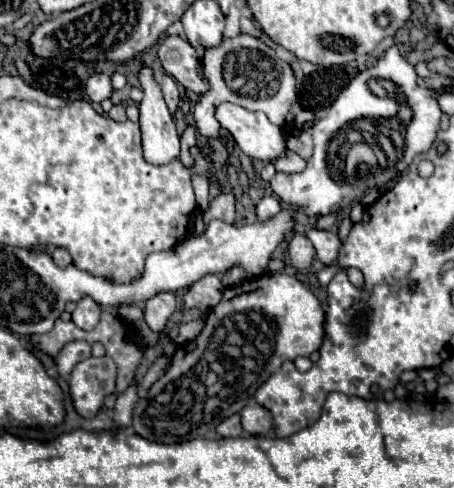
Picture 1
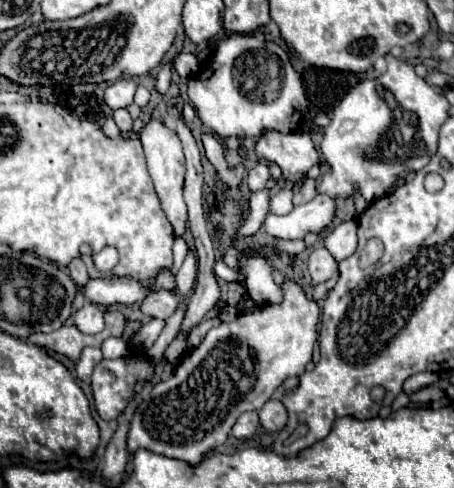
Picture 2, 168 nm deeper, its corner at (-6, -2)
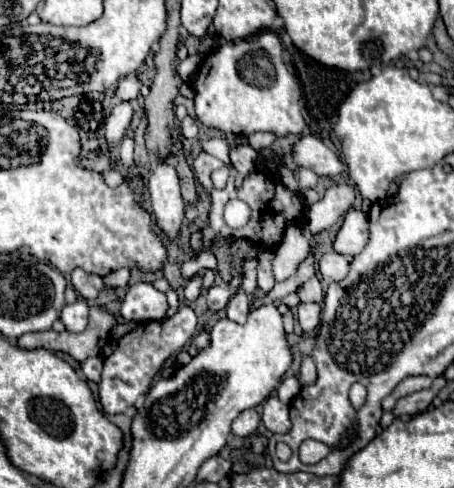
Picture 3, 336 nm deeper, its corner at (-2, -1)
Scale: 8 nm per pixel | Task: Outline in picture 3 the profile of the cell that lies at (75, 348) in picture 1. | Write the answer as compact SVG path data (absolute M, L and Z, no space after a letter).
M88 357L82 365L80 365L84 377L88 381L98 383L100 381L100 373L102 373L102 357Z

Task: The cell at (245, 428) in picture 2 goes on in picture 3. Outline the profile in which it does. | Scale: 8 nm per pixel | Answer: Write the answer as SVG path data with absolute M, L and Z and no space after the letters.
M246 409L244 413L240 413L234 423L232 423L232 433L236 437L248 437L256 433L256 427L260 423L260 415L256 413L256 409Z

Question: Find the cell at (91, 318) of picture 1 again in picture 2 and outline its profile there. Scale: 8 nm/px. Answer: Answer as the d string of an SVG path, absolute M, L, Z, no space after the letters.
M86 302L78 312L72 314L72 318L74 326L84 334L98 334L104 330L104 314L92 302Z

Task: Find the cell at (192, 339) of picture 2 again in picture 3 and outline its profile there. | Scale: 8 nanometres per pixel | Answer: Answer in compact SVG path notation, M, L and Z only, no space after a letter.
M204 329L204 331L200 331L200 333L196 333L196 335L194 335L194 339L192 339L192 341L190 341L190 345L186 347L186 351L194 357L200 349L204 349L204 347L208 345L208 341L210 341L210 337L208 337L208 331Z

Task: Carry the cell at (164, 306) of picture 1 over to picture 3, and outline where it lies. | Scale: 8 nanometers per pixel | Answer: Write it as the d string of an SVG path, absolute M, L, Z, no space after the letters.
M136 283L128 289L120 307L120 315L126 321L144 323L144 321L162 319L166 309L168 309L168 303L164 293L154 289L152 283Z

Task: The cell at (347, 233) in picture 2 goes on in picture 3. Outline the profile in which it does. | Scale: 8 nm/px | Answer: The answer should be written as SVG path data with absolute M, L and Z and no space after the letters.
M354 207L344 215L344 223L334 239L334 251L344 257L352 257L360 253L360 249L366 245L366 239L368 239L368 217L364 211Z

